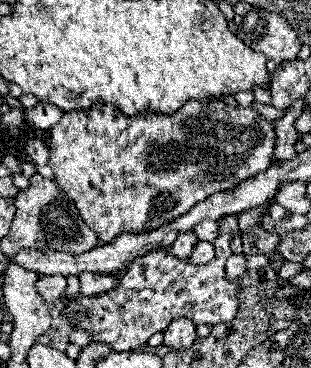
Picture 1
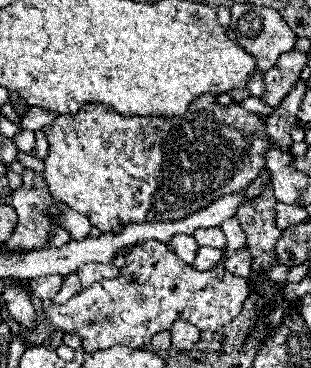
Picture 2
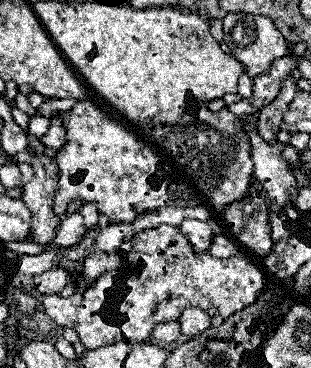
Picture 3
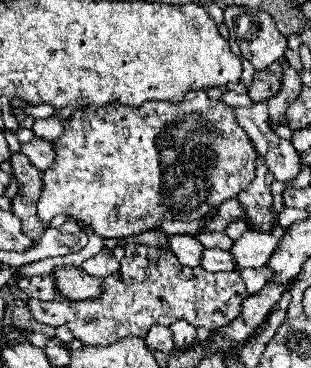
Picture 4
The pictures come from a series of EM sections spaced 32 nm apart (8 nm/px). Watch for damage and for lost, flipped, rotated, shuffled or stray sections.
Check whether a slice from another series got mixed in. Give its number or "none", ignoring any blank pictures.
none

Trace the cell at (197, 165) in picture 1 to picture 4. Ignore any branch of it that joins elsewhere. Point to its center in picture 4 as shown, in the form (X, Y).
(123, 169)

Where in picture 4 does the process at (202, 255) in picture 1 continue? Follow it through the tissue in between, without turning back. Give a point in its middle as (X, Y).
(215, 261)

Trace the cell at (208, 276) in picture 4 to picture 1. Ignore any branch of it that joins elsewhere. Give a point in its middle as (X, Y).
(152, 296)

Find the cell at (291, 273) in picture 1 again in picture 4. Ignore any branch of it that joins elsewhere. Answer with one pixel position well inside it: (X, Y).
(255, 278)

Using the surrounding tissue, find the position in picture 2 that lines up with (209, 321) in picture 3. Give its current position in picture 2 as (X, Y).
(198, 334)

